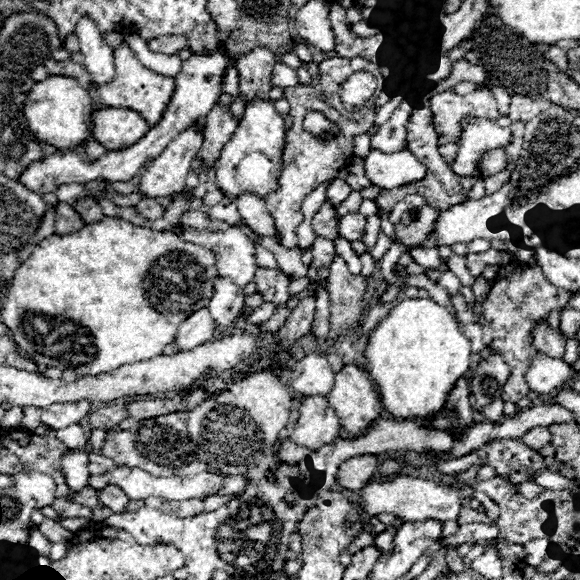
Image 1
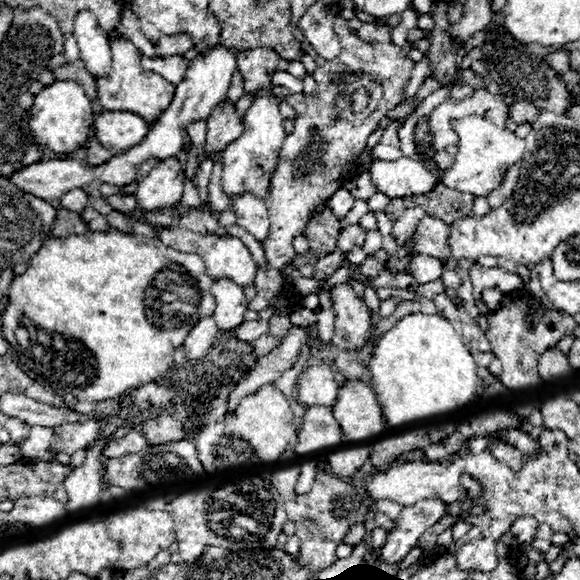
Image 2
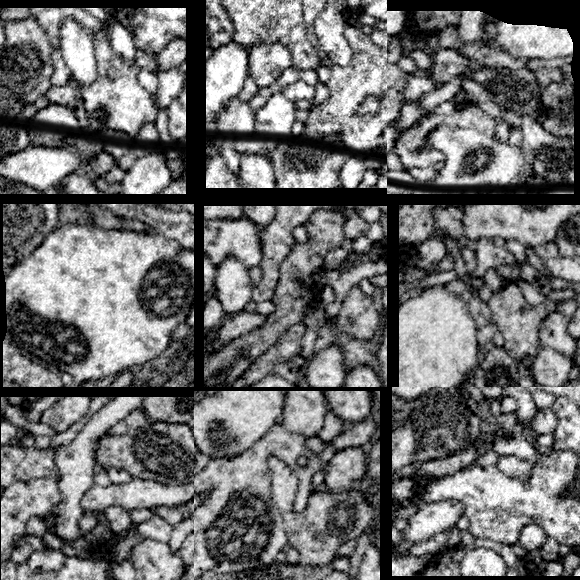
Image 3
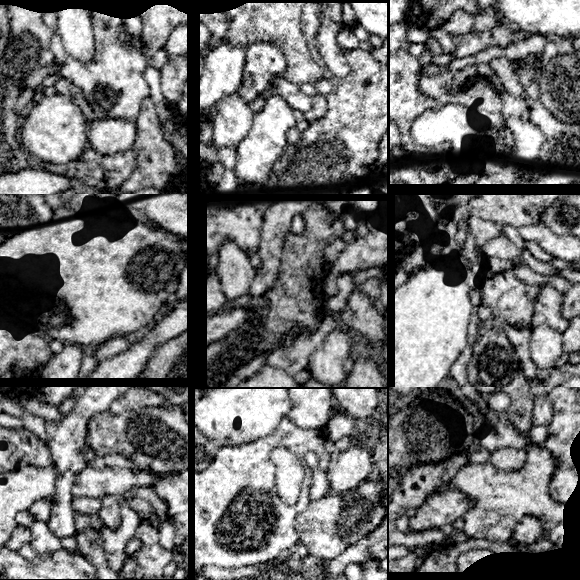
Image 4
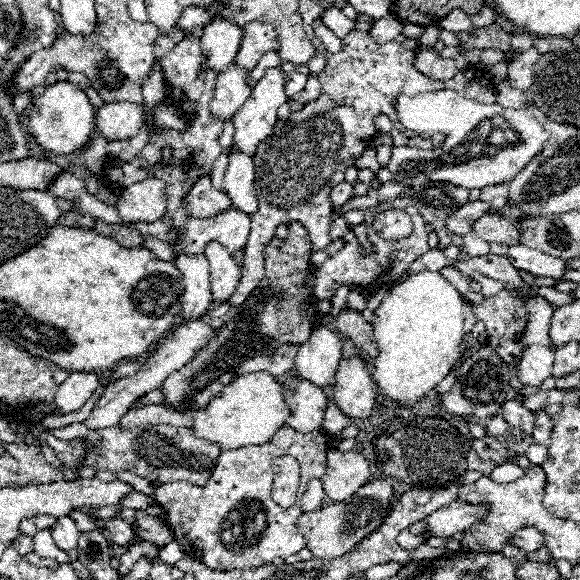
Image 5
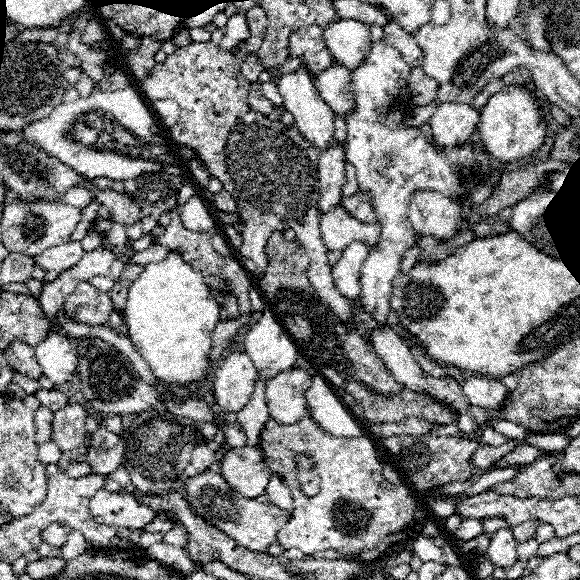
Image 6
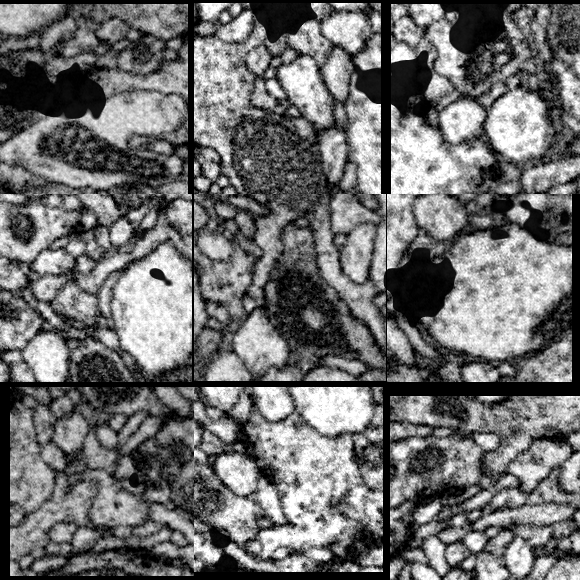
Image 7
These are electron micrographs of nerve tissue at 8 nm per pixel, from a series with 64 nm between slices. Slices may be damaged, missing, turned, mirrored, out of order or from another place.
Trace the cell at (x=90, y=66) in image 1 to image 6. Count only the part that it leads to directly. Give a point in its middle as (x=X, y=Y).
(x=502, y=0)

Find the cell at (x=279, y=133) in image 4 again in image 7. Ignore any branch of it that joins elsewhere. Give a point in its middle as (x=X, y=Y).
(x=301, y=81)

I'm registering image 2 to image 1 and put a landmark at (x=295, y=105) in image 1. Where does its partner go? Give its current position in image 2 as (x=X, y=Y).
(x=297, y=112)

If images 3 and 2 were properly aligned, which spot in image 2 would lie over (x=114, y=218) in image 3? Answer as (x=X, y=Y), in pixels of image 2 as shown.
(x=114, y=227)

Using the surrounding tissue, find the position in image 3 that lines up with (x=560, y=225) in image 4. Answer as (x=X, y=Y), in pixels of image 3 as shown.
(x=565, y=244)

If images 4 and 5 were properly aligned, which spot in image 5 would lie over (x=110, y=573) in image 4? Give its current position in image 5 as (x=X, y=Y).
(x=116, y=579)

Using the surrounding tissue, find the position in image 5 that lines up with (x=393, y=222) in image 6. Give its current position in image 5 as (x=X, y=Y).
(x=178, y=217)

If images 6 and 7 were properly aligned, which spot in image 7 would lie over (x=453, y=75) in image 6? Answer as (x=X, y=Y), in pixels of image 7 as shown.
(x=462, y=75)

